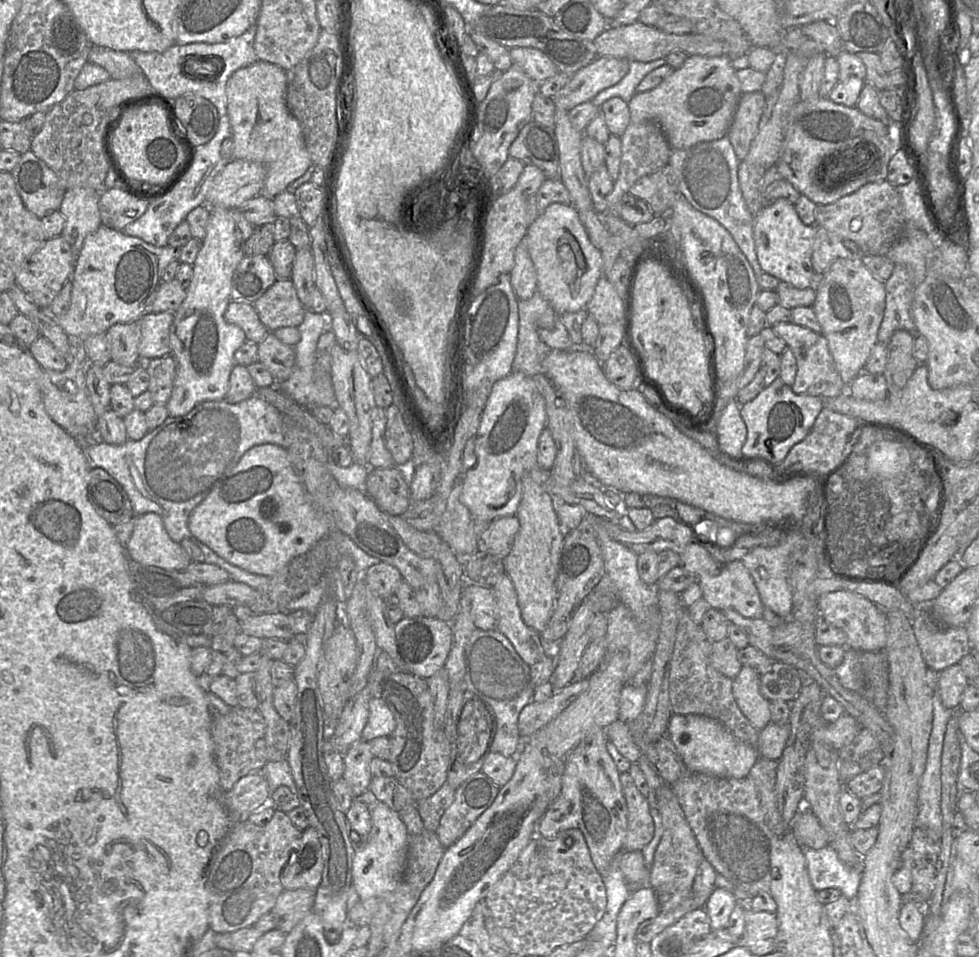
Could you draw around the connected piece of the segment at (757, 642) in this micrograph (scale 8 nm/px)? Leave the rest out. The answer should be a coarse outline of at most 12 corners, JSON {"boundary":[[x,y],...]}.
{"boundary":[[732,609],[727,620],[774,661],[773,631],[764,618],[746,618]]}

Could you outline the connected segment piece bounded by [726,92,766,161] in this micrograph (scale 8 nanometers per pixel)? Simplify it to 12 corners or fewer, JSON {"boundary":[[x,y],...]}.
{"boundary":[[761,92],[742,94],[727,137],[744,160],[764,112]]}

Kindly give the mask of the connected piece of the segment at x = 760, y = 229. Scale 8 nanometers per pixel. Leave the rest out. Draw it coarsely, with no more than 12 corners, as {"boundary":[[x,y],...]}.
{"boundary":[[777,200],[754,219],[765,273],[798,289],[817,285],[816,227]]}

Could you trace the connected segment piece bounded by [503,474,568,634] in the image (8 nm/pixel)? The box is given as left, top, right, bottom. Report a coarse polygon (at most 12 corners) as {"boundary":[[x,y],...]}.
{"boundary":[[528,474],[503,558],[523,620],[540,634],[554,611],[568,531]]}

